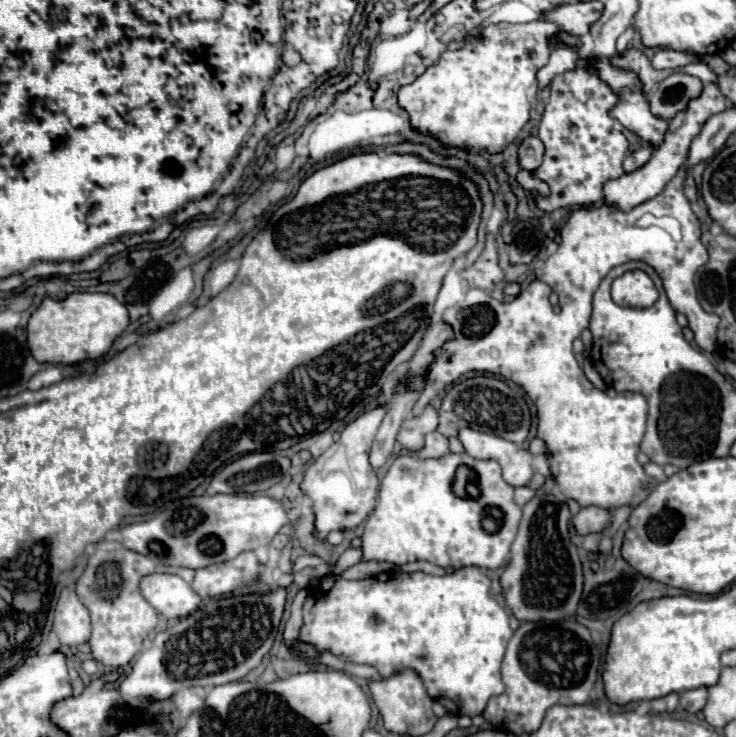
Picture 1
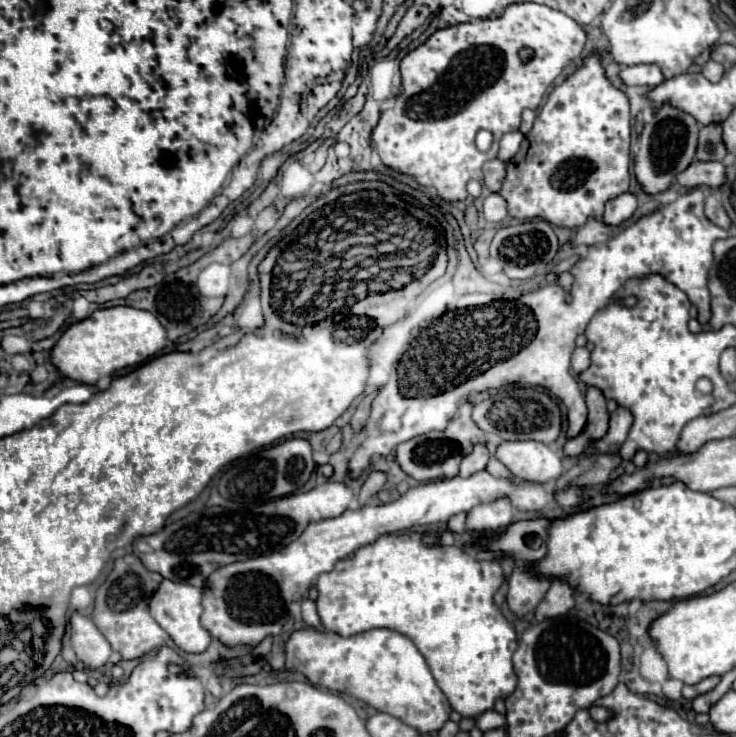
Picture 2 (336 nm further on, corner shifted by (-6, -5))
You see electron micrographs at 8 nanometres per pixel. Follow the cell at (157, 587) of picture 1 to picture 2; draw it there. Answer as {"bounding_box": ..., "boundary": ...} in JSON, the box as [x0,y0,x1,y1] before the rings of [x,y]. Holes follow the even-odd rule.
{"bounding_box":[150,580,212,652],"boundary":[[[162,580],[162,584],[158,586],[158,590],[150,600],[150,614],[164,628],[164,632],[174,640],[174,644],[184,652],[204,652],[212,640],[200,622],[200,614],[202,614],[200,598],[202,598],[200,588],[172,582],[172,580]]]}

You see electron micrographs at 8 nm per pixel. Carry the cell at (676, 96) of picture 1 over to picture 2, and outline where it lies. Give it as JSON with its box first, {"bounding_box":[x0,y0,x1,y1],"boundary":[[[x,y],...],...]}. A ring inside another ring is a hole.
{"bounding_box":[634,104,698,196],"boundary":[[[664,104],[640,134],[640,150],[634,158],[634,172],[642,190],[650,196],[668,190],[676,180],[678,172],[684,172],[692,164],[696,156],[696,146],[698,146],[698,122],[690,114]]]}

